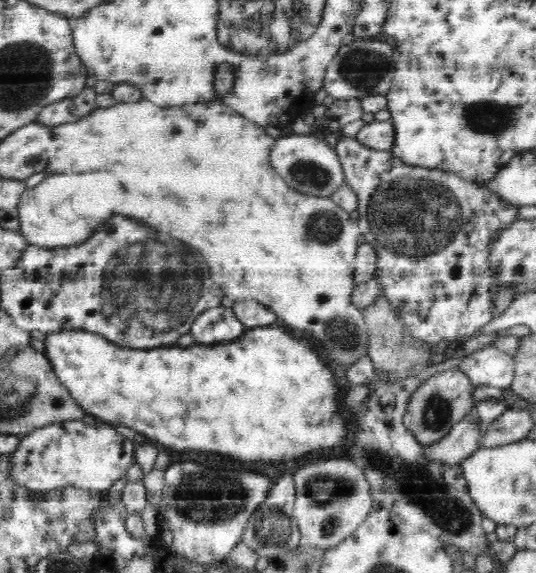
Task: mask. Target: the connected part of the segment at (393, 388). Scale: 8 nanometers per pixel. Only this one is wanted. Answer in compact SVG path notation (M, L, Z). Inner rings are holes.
M368 356L348 366L348 383L354 386L367 384L371 388L370 395L356 414L358 433L354 437L356 445L352 445L350 455L354 463L366 471L366 479L370 481L372 489L371 496L380 503L380 507L391 509L409 528L423 529L432 537L437 537L443 545L454 545L461 553L472 549L478 553L480 547L482 551L486 551L488 547L487 533L482 529L479 510L467 495L461 466L429 461L424 455L429 445L421 444L406 430L403 423L408 402L416 389L430 376L458 368L462 361L463 359L446 359L417 376L408 376L394 382L380 381Z

